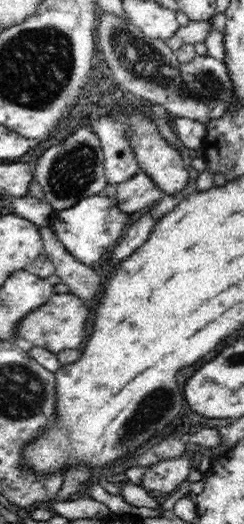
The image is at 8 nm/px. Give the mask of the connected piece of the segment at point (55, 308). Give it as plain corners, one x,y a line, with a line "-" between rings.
54,293
49,302
25,316
18,326
18,336
31,342
34,347
43,347
55,354
62,350
79,350
87,340
87,320
89,308
85,301
72,293

